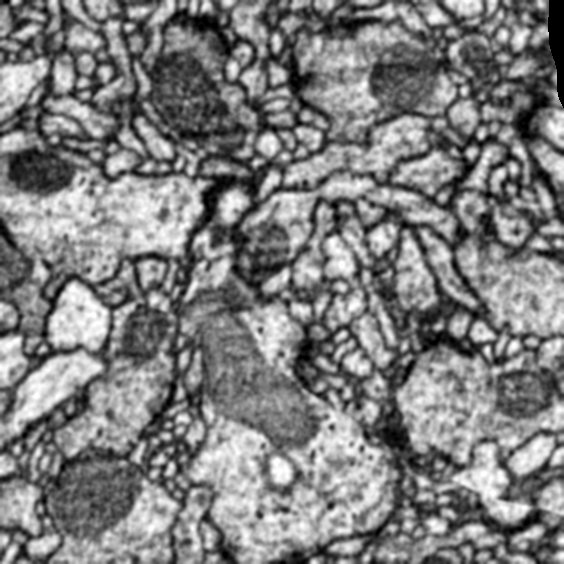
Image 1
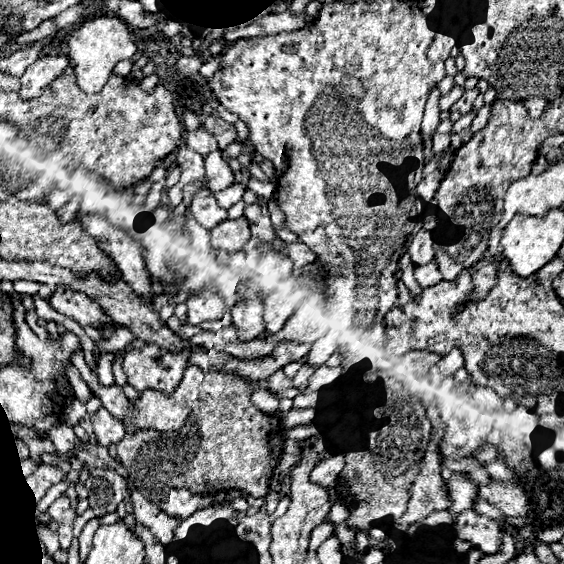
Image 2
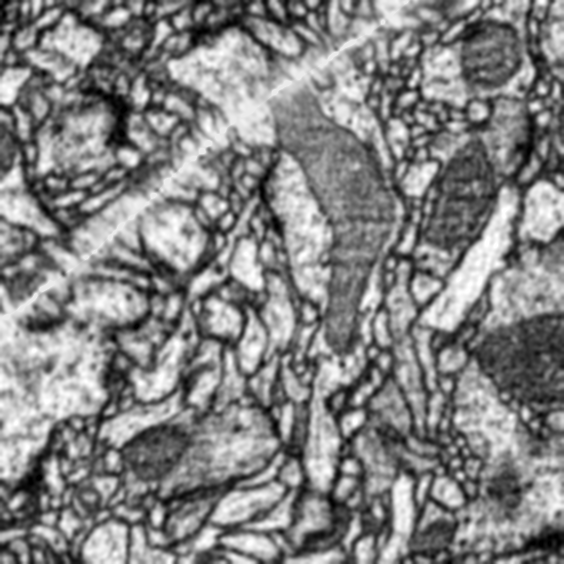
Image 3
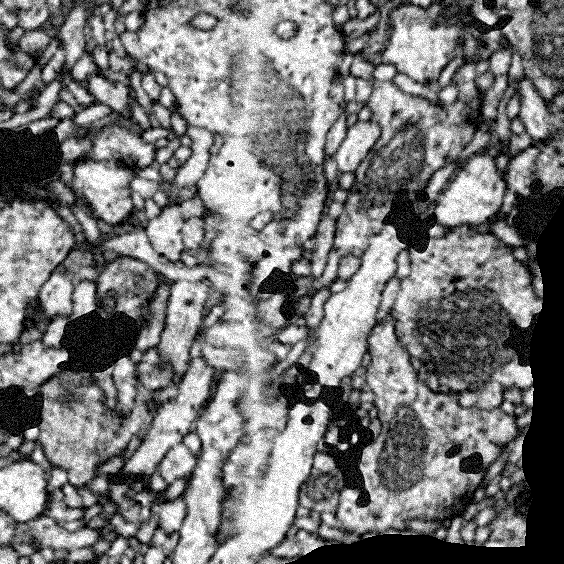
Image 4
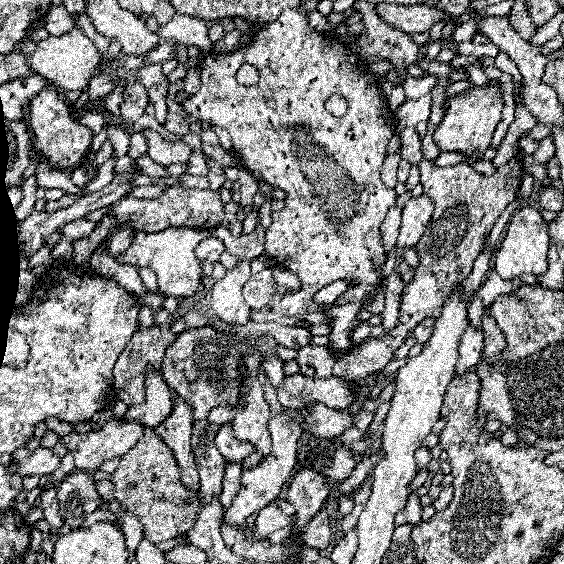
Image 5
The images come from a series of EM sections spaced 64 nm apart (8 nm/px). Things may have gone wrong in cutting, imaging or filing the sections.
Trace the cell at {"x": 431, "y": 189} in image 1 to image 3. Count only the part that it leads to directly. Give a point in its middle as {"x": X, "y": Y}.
{"x": 154, "y": 385}

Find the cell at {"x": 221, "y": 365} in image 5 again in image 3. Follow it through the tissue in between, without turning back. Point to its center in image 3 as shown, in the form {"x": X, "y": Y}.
{"x": 218, "y": 319}

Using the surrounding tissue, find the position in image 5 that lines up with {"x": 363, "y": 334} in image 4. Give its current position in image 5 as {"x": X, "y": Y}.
{"x": 442, "y": 397}

